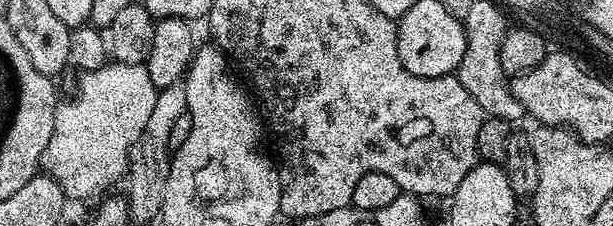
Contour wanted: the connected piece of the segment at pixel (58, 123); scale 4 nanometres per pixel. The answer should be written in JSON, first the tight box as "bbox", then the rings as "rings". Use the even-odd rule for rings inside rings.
{"bbox":[42,64,158,200],"rings":[[[103,64],[93,72],[79,73],[80,81],[76,84],[76,97],[59,105],[54,118],[54,134],[50,134],[50,142],[46,142],[46,150],[42,168],[49,176],[53,176],[62,186],[65,197],[72,200],[88,200],[91,196],[100,198],[109,191],[111,184],[119,185],[125,178],[128,164],[128,151],[138,142],[139,136],[149,121],[154,109],[158,89],[150,82],[147,67],[142,64]]]}

